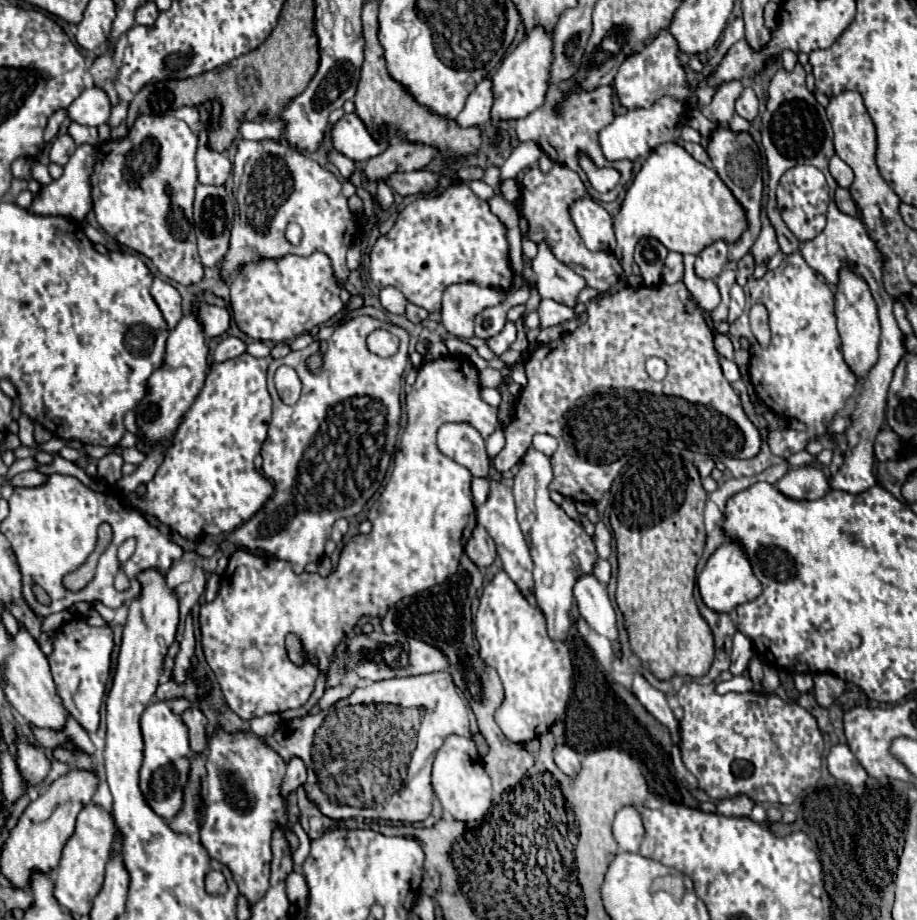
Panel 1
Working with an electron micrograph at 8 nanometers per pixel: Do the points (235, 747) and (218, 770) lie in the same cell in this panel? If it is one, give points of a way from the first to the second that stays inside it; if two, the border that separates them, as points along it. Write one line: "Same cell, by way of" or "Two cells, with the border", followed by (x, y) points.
Same cell, by way of (214, 750)

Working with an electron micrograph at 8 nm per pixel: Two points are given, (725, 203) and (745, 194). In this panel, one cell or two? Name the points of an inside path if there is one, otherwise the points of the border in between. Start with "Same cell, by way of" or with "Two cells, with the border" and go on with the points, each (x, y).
Two cells, with the border (718, 177), (730, 189), (739, 206), (742, 206), (742, 209), (745, 211), (747, 224)

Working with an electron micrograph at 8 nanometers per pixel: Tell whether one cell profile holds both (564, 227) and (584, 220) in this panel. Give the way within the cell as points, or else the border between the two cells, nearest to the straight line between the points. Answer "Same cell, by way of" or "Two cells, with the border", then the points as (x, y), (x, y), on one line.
Two cells, with the border (589, 196), (578, 199), (570, 207), (572, 221), (574, 221), (580, 237), (582, 237), (590, 251), (613, 253)

